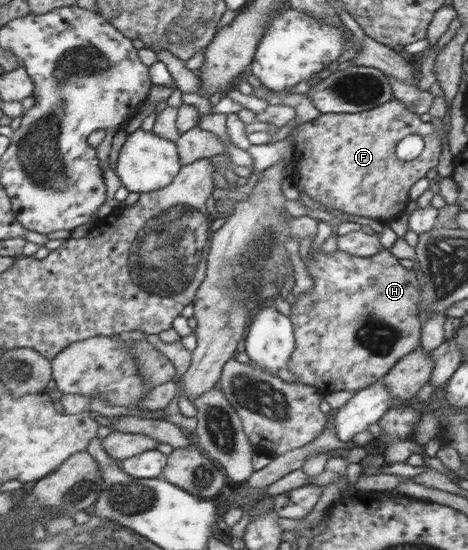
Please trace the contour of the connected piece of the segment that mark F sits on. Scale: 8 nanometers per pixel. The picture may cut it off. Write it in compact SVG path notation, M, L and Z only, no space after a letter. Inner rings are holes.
M395 99L358 113L318 114L314 119L292 128L289 132L293 137L296 160L288 177L294 186L301 186L311 200L319 202L329 210L339 210L343 214L355 214L380 221L401 212L407 206L409 186L415 180L423 178L429 168L434 168L438 164L441 146L447 138L449 129L447 120L440 123L419 122L417 114L409 111L401 100ZM409 135L423 138L423 152L413 160L402 162L395 158L395 145L401 138Z

